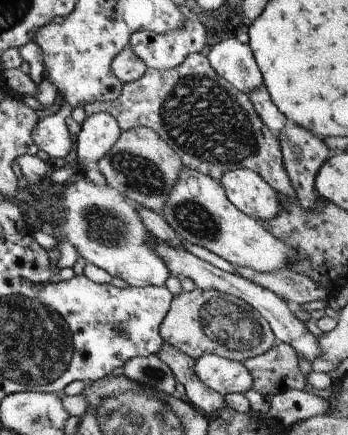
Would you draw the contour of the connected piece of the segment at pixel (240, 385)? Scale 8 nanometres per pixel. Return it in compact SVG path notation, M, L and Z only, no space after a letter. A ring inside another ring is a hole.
M204 354L196 360L195 372L210 389L224 397L228 393L245 393L253 389L253 375L243 362L216 354Z

